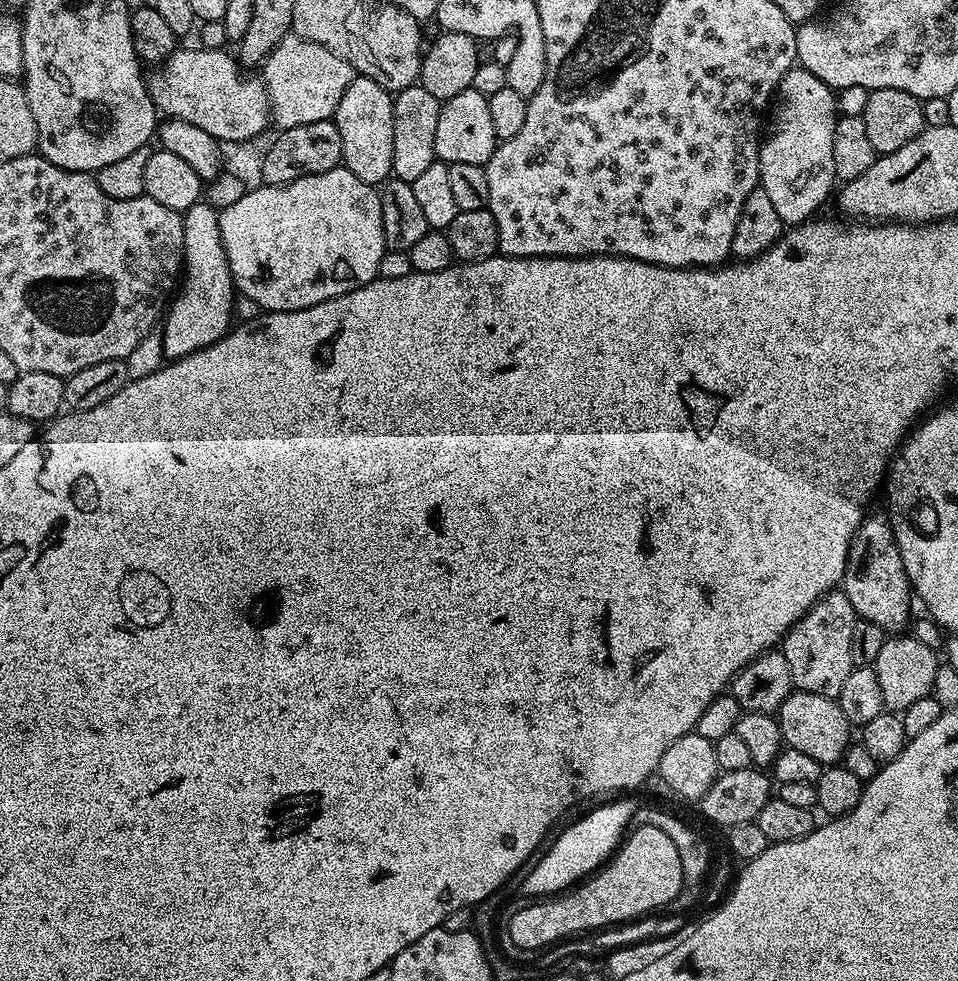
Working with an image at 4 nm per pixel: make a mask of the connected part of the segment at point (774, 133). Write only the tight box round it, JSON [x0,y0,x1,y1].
[759,66,838,226]

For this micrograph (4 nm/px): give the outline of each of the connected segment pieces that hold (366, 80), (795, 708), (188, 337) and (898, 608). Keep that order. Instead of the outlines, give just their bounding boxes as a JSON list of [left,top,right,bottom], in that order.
[[335,75,394,185],[778,690,854,766],[160,202,238,362],[842,511,914,634]]

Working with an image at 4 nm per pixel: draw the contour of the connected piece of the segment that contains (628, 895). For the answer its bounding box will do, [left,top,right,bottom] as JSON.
[508,824,683,952]

